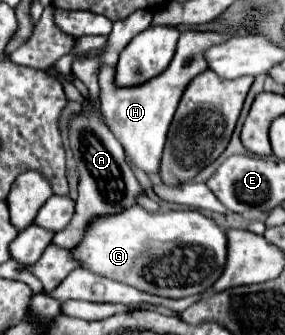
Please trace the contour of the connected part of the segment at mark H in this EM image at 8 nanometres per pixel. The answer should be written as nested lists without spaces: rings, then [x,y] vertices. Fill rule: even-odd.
[[[182,30],[176,54],[170,62],[170,66],[158,74],[158,78],[150,78],[150,82],[144,82],[142,86],[114,86],[114,70],[104,66],[98,74],[100,82],[100,102],[102,112],[106,116],[106,122],[114,136],[120,140],[124,150],[128,152],[130,160],[142,168],[144,172],[158,172],[162,148],[166,142],[166,132],[172,122],[172,116],[178,108],[178,102],[186,90],[186,86],[192,82],[194,76],[208,70],[206,58],[202,54],[216,44],[222,44],[230,38],[234,38],[236,32],[196,32],[196,30]]]

